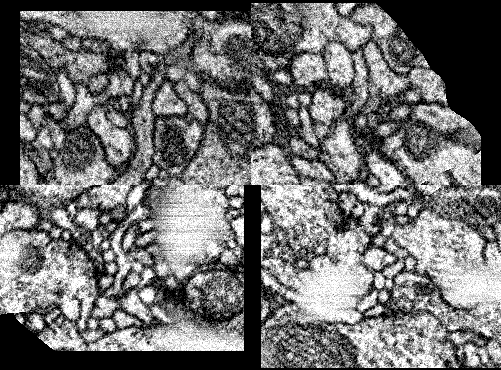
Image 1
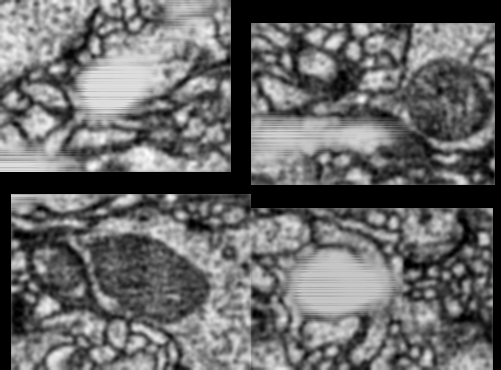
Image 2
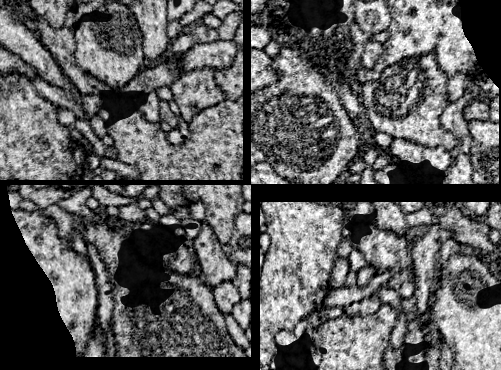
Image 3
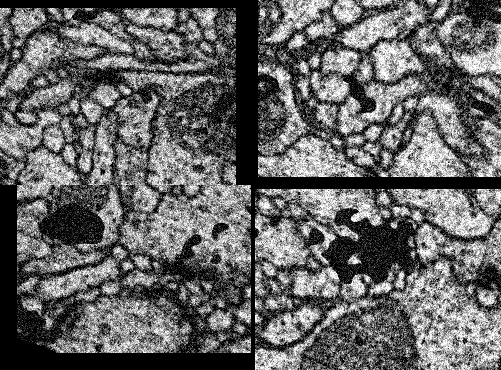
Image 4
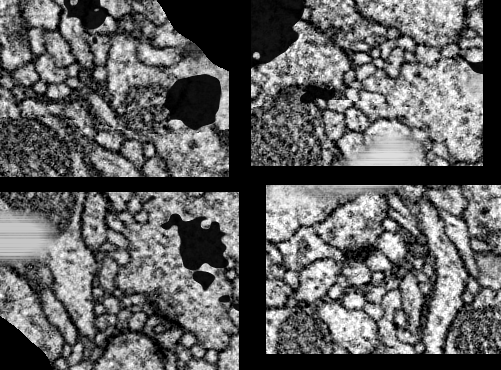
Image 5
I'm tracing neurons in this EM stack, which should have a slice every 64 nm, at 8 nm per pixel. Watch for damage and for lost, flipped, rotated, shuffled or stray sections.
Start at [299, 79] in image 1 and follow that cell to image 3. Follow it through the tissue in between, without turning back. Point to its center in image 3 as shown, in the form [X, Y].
[409, 153]

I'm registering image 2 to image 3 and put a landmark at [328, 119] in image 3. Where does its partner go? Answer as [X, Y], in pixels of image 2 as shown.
[445, 134]

